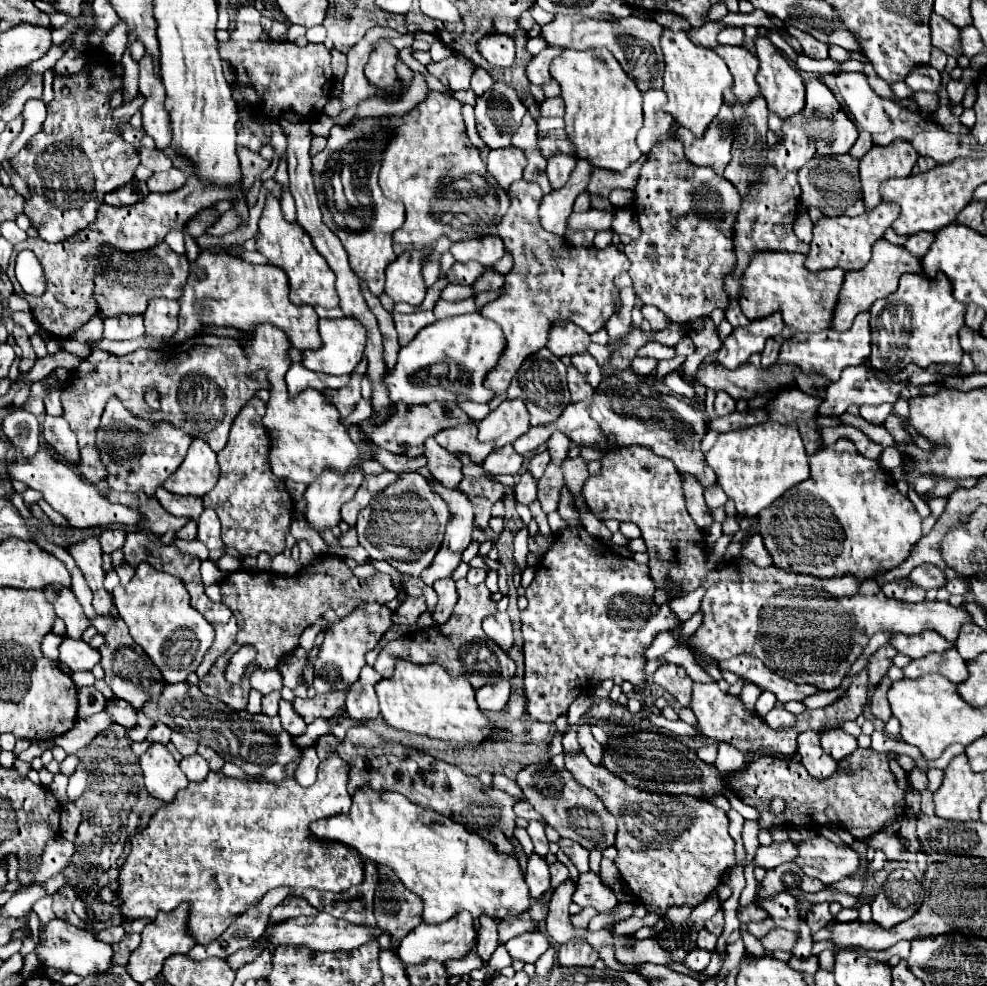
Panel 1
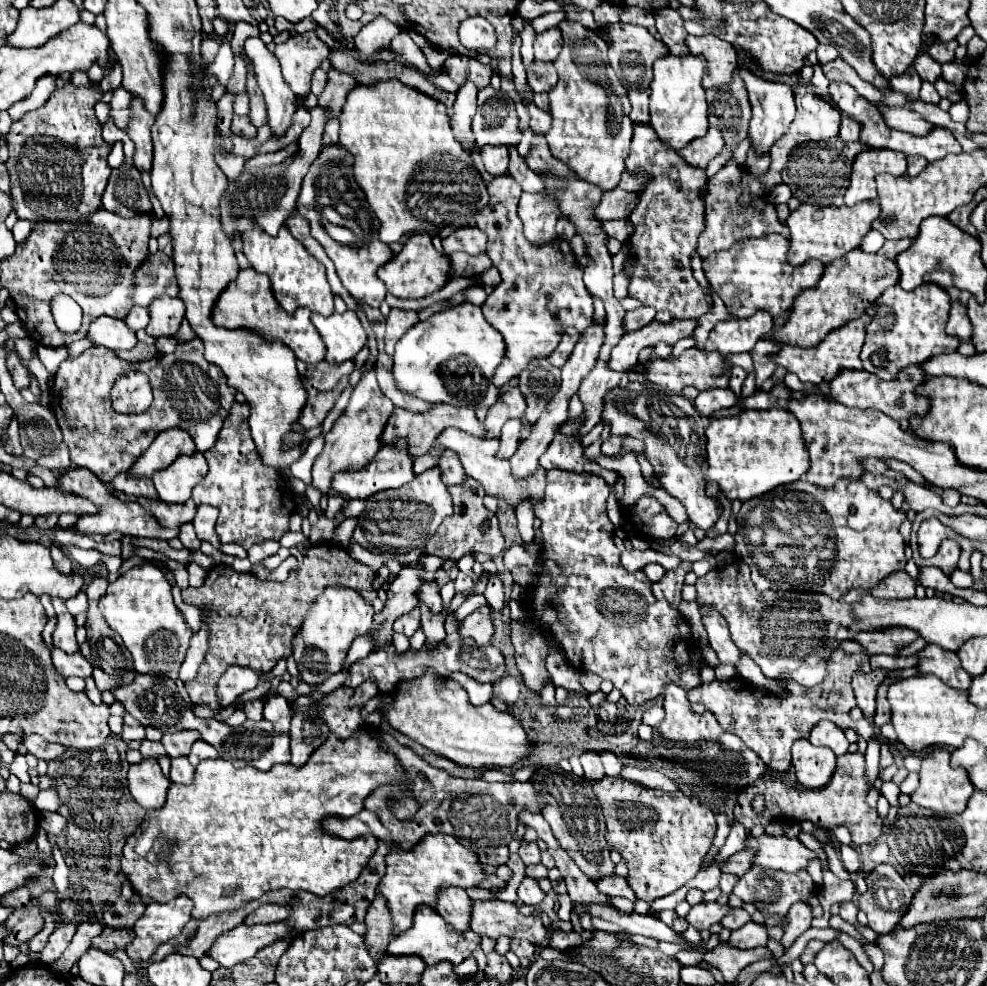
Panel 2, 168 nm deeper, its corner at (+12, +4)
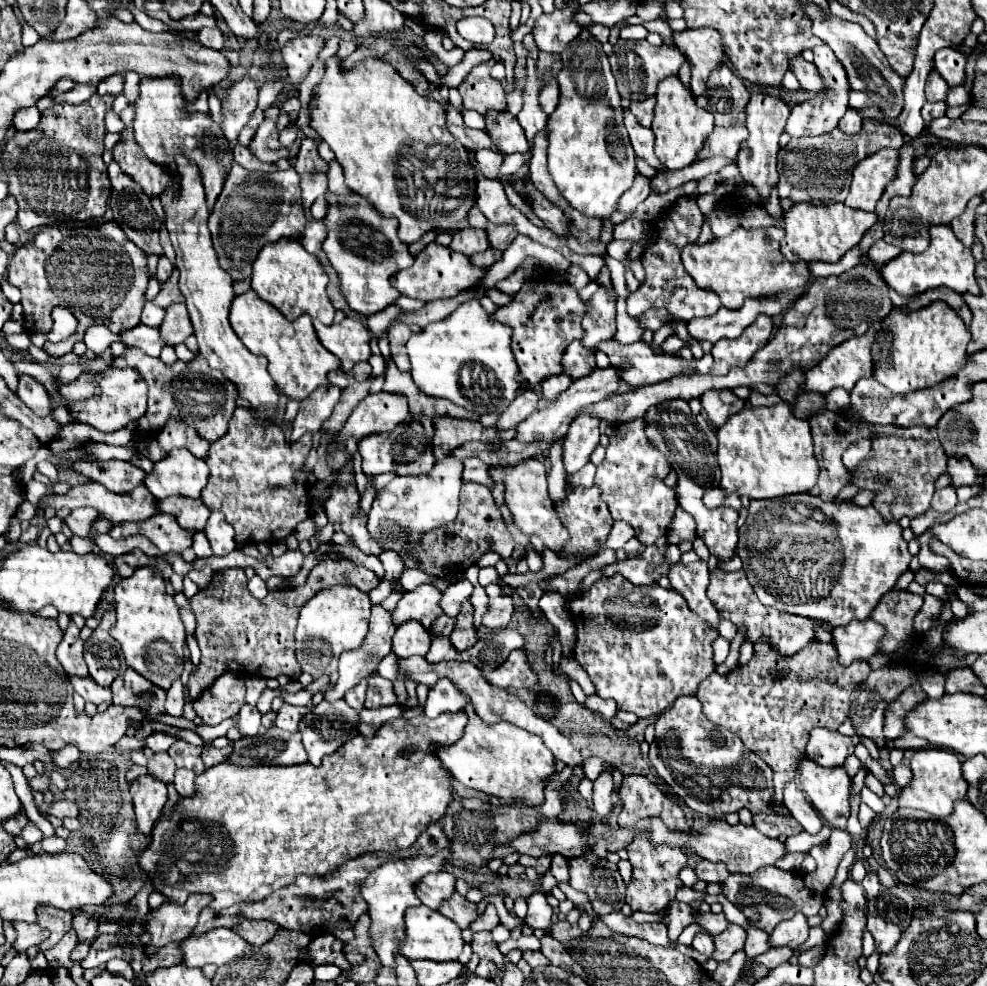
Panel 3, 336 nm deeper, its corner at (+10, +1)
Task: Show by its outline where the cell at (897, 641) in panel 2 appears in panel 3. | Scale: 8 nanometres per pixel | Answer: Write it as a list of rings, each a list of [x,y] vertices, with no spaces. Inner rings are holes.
[[[852,620],[848,626],[838,626],[832,630],[834,648],[838,650],[840,664],[848,666],[854,660],[868,660],[878,654],[884,628],[874,620]]]

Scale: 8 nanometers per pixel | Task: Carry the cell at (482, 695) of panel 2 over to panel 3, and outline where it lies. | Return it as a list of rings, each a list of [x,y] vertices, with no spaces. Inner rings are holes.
[[[442,678],[440,682],[436,682],[434,688],[430,688],[424,714],[428,718],[436,718],[442,712],[456,712],[466,704],[468,704],[468,698],[448,678]]]

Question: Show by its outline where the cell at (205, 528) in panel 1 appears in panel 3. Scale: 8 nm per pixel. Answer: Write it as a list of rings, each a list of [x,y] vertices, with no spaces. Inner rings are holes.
[[[212,512],[208,522],[206,522],[206,528],[204,528],[208,540],[210,540],[210,546],[212,546],[212,552],[216,556],[226,556],[230,554],[234,548],[236,548],[236,542],[234,542],[234,530],[232,526],[226,522],[224,514],[220,512]]]

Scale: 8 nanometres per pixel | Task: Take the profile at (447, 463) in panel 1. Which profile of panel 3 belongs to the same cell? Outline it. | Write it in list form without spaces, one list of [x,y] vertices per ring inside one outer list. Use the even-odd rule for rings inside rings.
[[[466,458],[464,460],[464,472],[462,482],[478,482],[484,486],[492,486],[492,480],[488,478],[488,464],[480,462],[478,458]]]

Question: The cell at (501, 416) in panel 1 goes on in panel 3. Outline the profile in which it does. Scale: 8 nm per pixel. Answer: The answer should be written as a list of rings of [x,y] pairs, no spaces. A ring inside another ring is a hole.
[[[526,388],[526,390],[520,392],[520,394],[514,398],[514,402],[502,412],[502,416],[500,416],[498,422],[496,422],[496,428],[500,428],[500,430],[514,428],[518,422],[522,422],[528,414],[532,414],[532,412],[538,408],[538,400],[540,400],[540,396],[538,396],[534,390]]]

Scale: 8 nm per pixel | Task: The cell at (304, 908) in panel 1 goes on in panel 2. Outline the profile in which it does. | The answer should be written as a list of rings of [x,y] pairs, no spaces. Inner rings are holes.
[[[266,903],[262,907],[258,907],[254,913],[250,913],[244,919],[244,925],[270,925],[270,923],[280,923],[290,915],[290,907],[282,907],[282,905],[274,905],[274,903]]]

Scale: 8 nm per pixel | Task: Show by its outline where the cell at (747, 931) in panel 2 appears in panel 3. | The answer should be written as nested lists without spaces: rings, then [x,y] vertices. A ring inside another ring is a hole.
[[[730,924],[722,934],[718,934],[714,938],[714,944],[716,944],[714,960],[724,962],[724,960],[732,958],[734,952],[744,950],[744,942],[746,942],[746,930],[738,924]]]

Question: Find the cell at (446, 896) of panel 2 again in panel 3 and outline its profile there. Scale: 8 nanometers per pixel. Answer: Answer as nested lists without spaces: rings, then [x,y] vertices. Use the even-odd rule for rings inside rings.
[[[450,872],[428,874],[428,878],[420,880],[420,886],[416,888],[416,892],[420,894],[420,900],[424,906],[438,910],[456,892],[456,878]]]

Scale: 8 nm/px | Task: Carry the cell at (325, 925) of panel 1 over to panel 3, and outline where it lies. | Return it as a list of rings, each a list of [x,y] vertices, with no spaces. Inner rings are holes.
[[[220,928],[202,934],[198,938],[190,938],[188,942],[182,944],[182,952],[184,952],[182,962],[190,968],[206,964],[224,966],[236,958],[246,956],[246,952],[250,952],[250,944],[234,930]]]

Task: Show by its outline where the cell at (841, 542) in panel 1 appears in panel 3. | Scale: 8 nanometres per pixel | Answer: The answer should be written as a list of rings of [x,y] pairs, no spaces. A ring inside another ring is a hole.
[[[808,492],[776,500],[752,500],[748,518],[740,528],[736,554],[762,604],[780,612],[832,622],[832,628],[846,626],[850,620],[866,620],[882,594],[892,590],[896,580],[908,570],[912,558],[908,542],[902,538],[902,526],[888,522],[874,506],[860,508],[852,500],[824,502]],[[798,510],[810,510],[810,518],[800,520]]]

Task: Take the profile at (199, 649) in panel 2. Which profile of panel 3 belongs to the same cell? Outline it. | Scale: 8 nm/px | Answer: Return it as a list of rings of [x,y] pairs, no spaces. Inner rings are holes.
[[[176,680],[172,688],[168,690],[166,698],[166,712],[172,716],[182,716],[182,706],[184,706],[184,684]]]

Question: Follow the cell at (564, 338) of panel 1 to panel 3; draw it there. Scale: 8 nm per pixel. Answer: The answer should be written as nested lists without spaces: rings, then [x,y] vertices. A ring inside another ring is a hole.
[[[576,340],[564,352],[562,366],[564,366],[564,374],[568,374],[570,378],[582,378],[584,374],[592,372],[592,366],[596,366],[596,360],[594,360],[594,354],[590,350],[584,350],[580,340]]]

